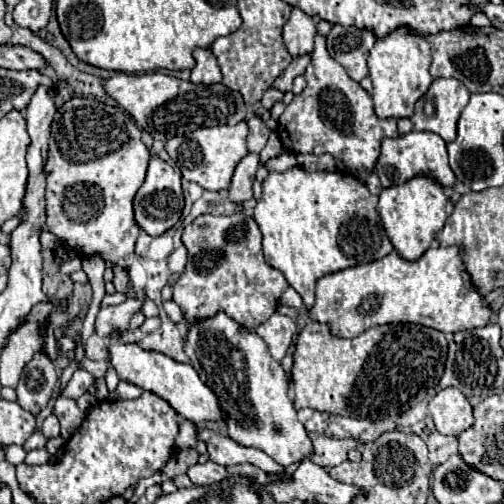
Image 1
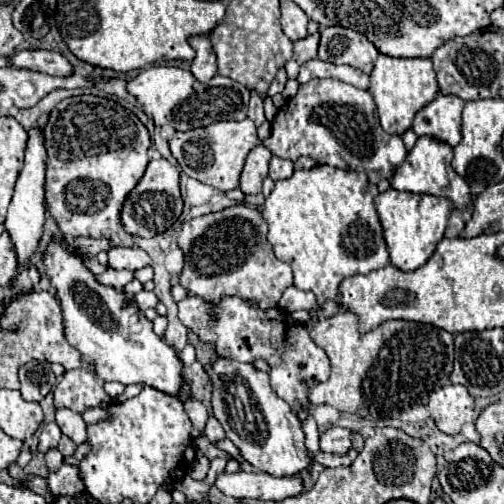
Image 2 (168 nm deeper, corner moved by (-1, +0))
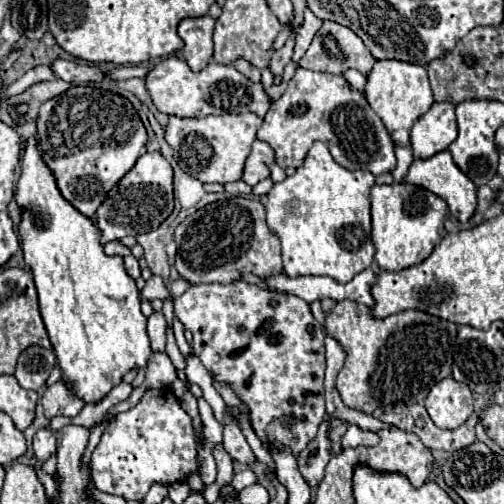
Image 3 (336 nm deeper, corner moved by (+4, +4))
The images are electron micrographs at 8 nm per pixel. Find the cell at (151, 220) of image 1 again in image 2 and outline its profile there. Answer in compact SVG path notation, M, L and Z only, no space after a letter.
M167 159L149 161L145 175L141 181L133 187L133 191L127 195L123 209L121 209L121 225L127 233L135 237L155 237L163 231L167 231L181 215L183 201L179 193L179 169L171 165Z

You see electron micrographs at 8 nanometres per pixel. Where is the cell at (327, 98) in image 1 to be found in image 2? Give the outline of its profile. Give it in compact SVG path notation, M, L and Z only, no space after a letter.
M311 79L299 85L297 95L287 99L275 115L271 135L263 145L281 159L297 161L299 157L311 157L317 163L339 169L363 171L371 183L389 179L393 167L401 167L407 155L401 137L389 137L379 125L371 93L337 79Z

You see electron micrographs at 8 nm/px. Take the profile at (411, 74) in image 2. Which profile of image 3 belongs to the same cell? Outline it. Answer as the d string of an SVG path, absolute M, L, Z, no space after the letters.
M398 59L376 61L372 73L368 75L368 83L366 83L364 93L366 93L366 99L368 99L370 107L374 109L374 113L384 121L384 125L390 131L392 141L396 145L408 145L410 143L412 123L424 111L428 111L428 107L432 107L432 103L434 103L426 67L416 65L416 63L398 61Z

